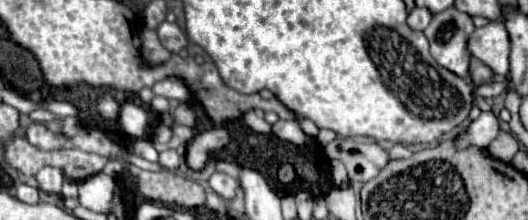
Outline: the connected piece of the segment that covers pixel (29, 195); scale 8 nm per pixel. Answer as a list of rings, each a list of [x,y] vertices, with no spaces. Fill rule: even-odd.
[[[20,185],[18,187],[18,199],[22,201],[22,203],[38,203],[40,199],[38,199],[38,195],[40,195],[40,191],[36,189],[36,187],[30,187],[30,185]]]

